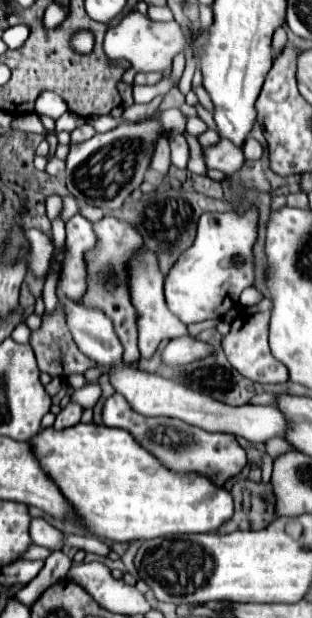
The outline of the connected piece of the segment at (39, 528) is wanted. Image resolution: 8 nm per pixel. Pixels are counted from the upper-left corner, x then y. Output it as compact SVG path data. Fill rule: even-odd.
M35 517L31 519L31 525L29 525L29 535L33 539L35 545L43 545L43 547L49 547L49 549L61 549L63 545L63 533L49 525L45 519L41 517Z

